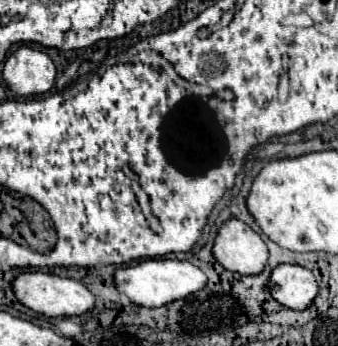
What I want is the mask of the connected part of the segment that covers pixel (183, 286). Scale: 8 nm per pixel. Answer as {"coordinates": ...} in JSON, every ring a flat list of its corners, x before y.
{"coordinates":[[145,259,137,265,119,267,113,279,115,279,117,291,125,293,133,303,143,307,161,307,165,303,171,303,175,299,181,299,199,291,207,283,207,277,199,267,179,259]]}

